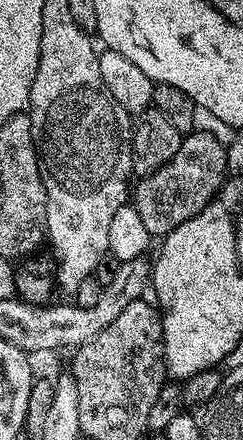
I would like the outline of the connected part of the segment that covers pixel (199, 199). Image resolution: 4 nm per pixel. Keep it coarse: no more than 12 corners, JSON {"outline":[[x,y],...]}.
{"outline":[[195,130],[133,188],[151,237],[203,211],[222,188],[227,148]]}

